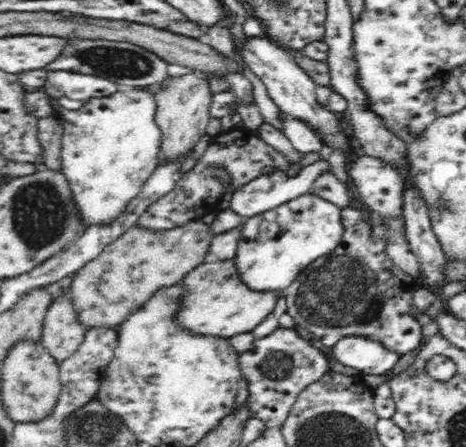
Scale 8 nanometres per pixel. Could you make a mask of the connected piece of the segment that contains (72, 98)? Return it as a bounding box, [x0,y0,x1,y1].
[43,70,119,110]

